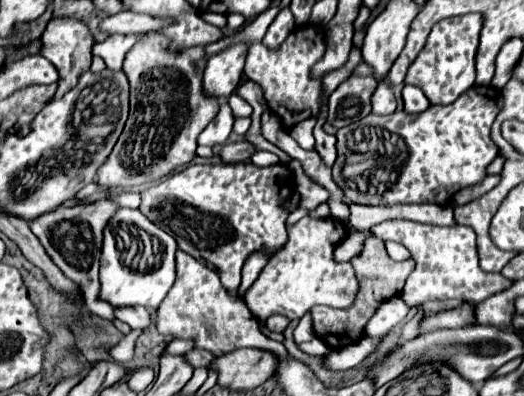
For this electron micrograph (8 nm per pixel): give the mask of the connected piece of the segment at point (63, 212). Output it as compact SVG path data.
M100 201L92 205L74 205L74 207L58 207L52 213L40 215L30 223L32 233L40 239L50 259L58 265L58 269L80 285L86 307L102 319L114 321L112 307L106 307L106 303L98 303L98 261L100 261L100 247L102 247L102 231L108 225L108 221L116 215L120 205L116 201Z

